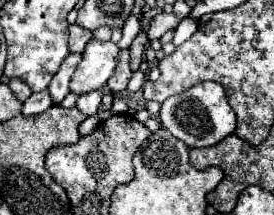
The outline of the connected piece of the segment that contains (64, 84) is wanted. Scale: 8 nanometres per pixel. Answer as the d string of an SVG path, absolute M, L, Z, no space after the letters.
M71 53L59 67L59 71L53 75L51 83L49 83L49 93L51 93L51 99L53 99L53 105L59 105L63 101L63 97L69 93L69 81L71 81L71 75L75 73L75 67L77 63L81 61L81 55L77 53Z

